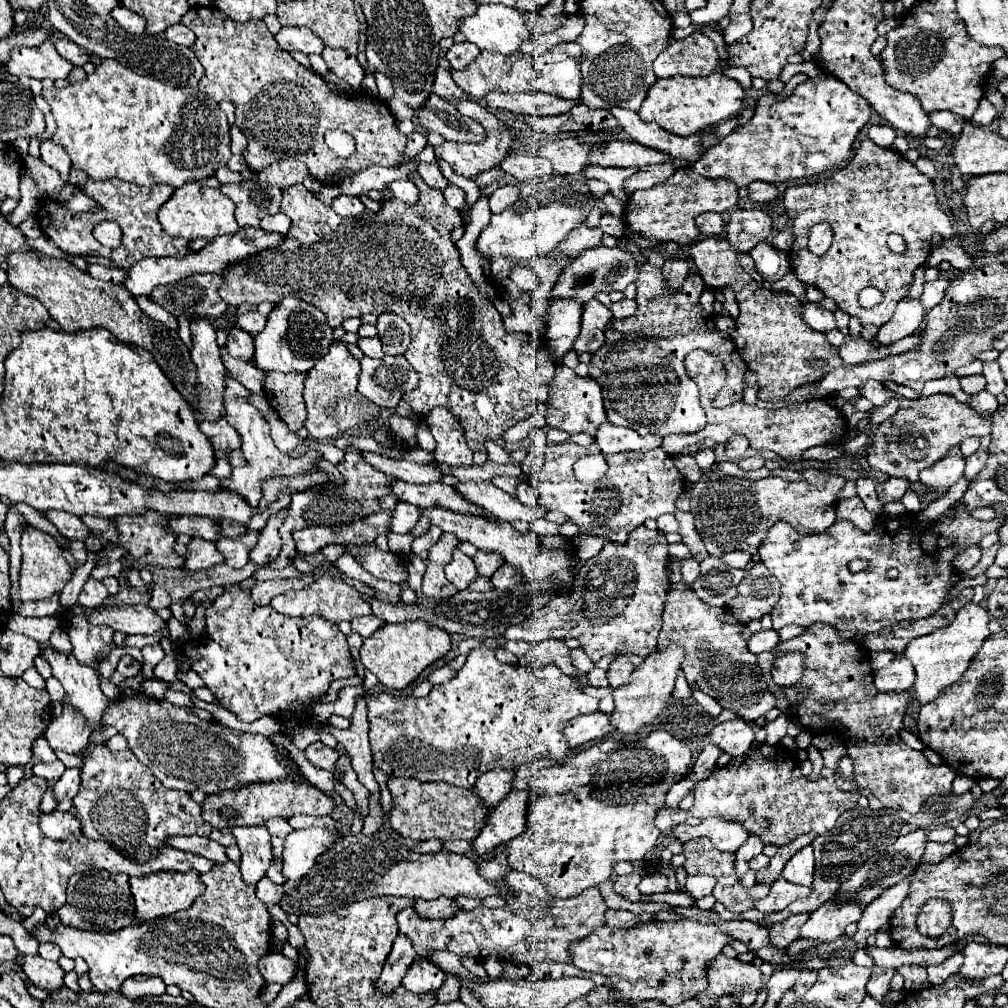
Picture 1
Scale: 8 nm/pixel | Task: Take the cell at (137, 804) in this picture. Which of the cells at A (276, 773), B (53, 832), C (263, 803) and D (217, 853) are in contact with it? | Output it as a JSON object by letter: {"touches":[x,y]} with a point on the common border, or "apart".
{"A":{"touches":[153,773]},"B":{"touches":[80,825]},"C":{"touches":[204,819]},"D":{"touches":[184,835]}}

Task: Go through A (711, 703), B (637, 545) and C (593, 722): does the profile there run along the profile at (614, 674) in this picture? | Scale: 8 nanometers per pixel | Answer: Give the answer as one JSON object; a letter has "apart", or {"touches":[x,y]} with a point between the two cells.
{"A":"apart","B":{"touches":[632,653]},"C":"apart"}

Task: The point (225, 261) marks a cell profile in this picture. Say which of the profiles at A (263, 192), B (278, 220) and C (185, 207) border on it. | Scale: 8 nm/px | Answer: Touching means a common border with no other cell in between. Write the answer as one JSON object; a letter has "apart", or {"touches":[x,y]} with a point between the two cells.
{"A":{"touches":[250,226]},"B":{"touches":[271,232]},"C":{"touches":[226,233]}}

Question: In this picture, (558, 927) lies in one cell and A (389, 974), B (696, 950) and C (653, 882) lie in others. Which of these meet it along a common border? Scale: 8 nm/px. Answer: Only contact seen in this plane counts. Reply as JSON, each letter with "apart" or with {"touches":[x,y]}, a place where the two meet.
{"A":{"touches":[409,941]},"B":{"touches":[580,939]},"C":"apart"}

